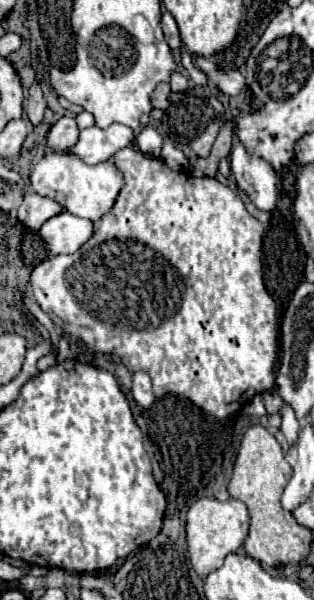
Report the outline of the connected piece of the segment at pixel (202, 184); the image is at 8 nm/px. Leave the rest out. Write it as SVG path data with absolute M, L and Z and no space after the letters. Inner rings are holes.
M125 147L117 151L111 161L123 175L123 187L117 195L117 201L113 209L95 223L95 231L91 239L71 255L57 255L41 261L29 277L31 293L39 295L39 303L47 303L45 299L63 299L63 321L53 319L55 325L59 325L71 339L83 341L91 353L113 353L119 355L123 365L135 373L145 371L151 377L153 393L157 399L163 399L165 395L179 395L185 399L191 399L199 409L209 413L215 419L227 419L229 415L243 409L253 395L259 395L267 389L273 389L275 385L275 359L277 359L277 305L273 297L267 293L263 283L263 271L261 271L261 237L265 233L265 225L259 223L255 217L251 217L237 195L237 191L229 189L227 185L219 183L215 177L191 177L187 173L177 173L169 169L163 159L147 157L141 151L133 151L131 147ZM55 287L63 287L63 295L57 295Z

